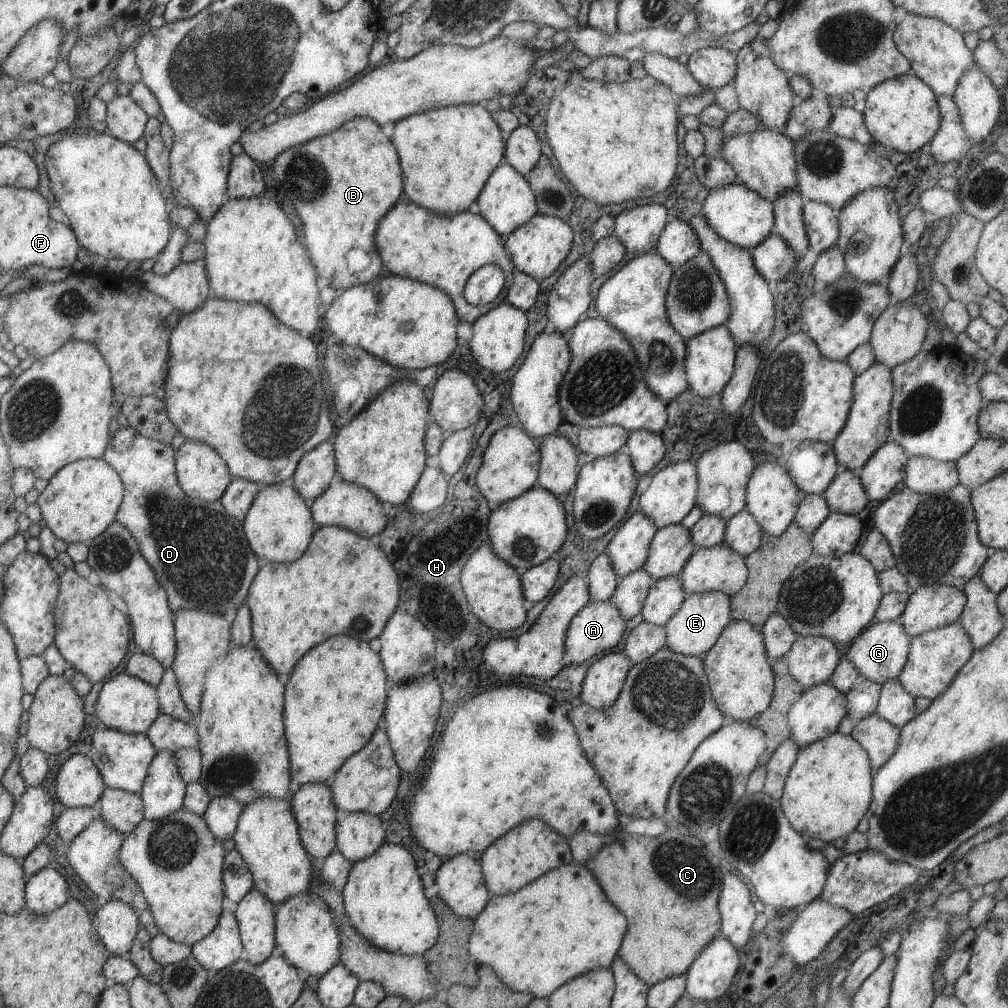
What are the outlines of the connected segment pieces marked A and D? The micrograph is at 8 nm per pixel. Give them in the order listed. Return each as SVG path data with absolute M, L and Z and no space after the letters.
M612 600L589 601L581 610L571 618L566 631L564 643L564 654L567 656L570 665L579 665L591 656L595 659L600 653L604 653L616 646L625 632L626 621L616 610Z
M119 426L116 432L113 432L113 434L109 433L109 444L107 444L105 452L103 452L102 460L107 462L107 465L115 470L124 487L122 502L119 510L117 510L117 514L115 514L115 522L119 522L123 528L127 528L132 538L135 538L139 553L143 556L143 559L147 562L151 570L153 570L161 588L165 590L166 600L171 612L177 612L177 610L205 610L207 614L219 614L219 616L231 623L233 618L235 618L237 608L244 605L247 588L249 588L255 574L259 570L257 567L258 559L252 554L251 548L248 546L248 541L242 533L242 524L229 516L218 501L204 502L203 500L189 499L183 494L176 478L174 455L175 452L173 452L171 446L167 446L167 444L163 444L163 442L158 442L157 440L151 440L151 438L145 438L145 436L137 434L131 426Z

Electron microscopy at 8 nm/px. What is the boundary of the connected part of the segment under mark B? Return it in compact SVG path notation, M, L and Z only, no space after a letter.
M351 118L351 121L347 120L331 134L283 150L274 159L273 174L285 188L287 198L293 202L303 222L303 246L309 250L311 264L321 283L343 291L371 282L378 276L383 264L375 249L373 232L377 228L377 222L401 194L401 168L395 148L375 122L368 118Z

